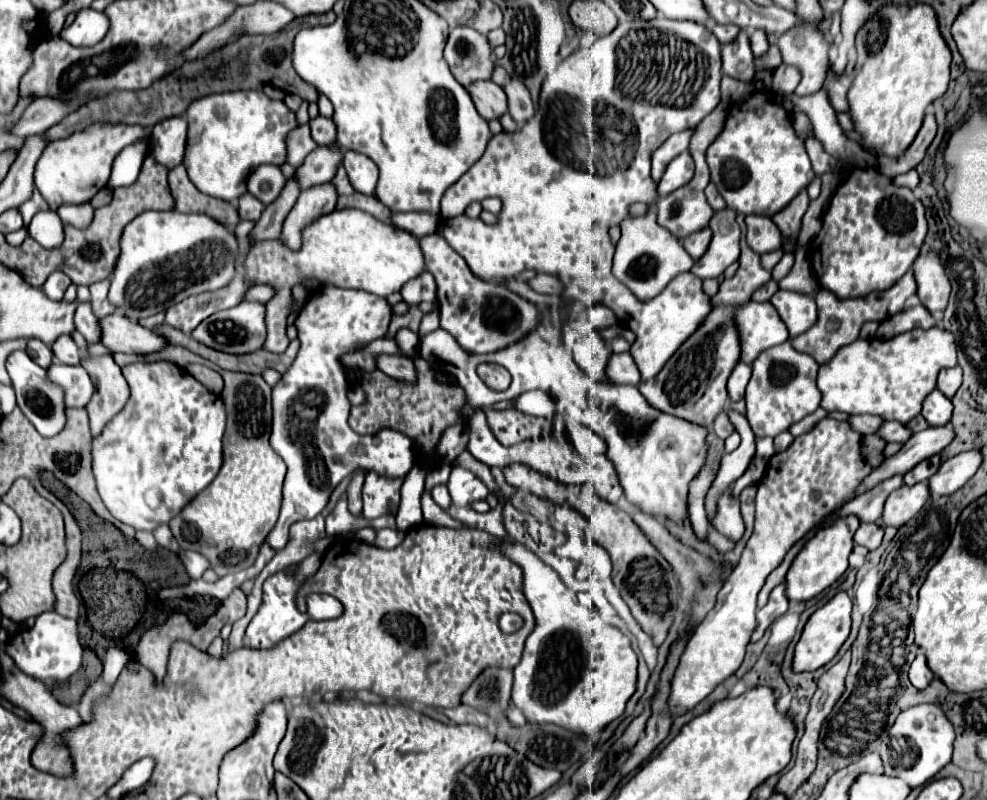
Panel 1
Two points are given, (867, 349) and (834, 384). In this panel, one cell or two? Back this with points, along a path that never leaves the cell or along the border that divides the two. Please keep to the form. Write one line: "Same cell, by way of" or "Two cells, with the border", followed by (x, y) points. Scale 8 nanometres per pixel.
Same cell, by way of (852, 366)

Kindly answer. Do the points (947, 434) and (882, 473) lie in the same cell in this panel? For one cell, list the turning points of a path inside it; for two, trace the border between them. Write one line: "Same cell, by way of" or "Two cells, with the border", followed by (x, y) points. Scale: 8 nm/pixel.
Same cell, by way of (933, 446)

